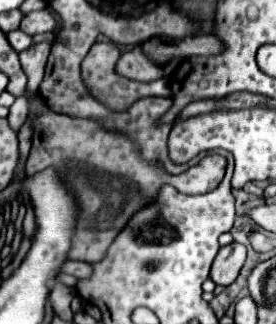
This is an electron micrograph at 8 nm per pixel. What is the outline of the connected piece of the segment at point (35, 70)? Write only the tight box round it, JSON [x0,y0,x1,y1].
[19,42,51,94]

